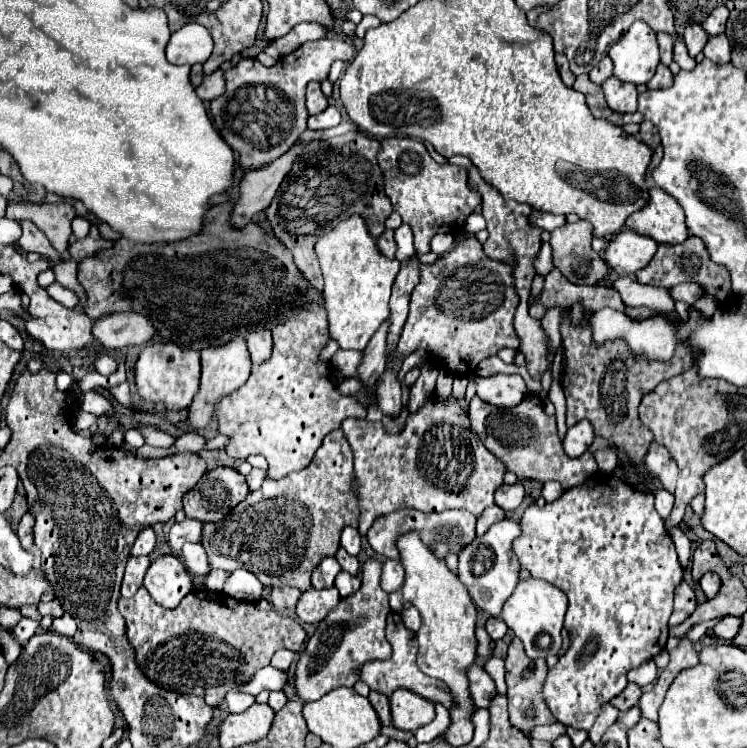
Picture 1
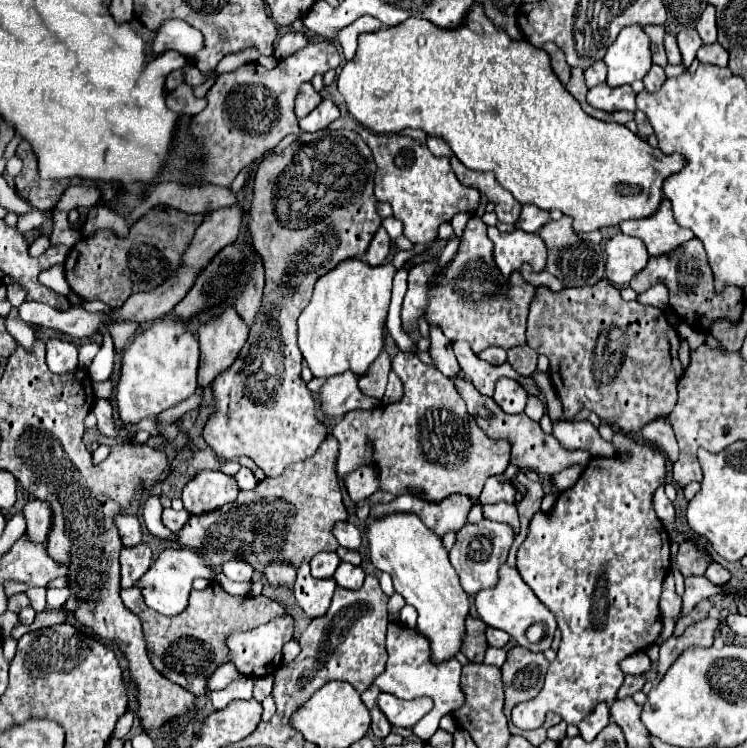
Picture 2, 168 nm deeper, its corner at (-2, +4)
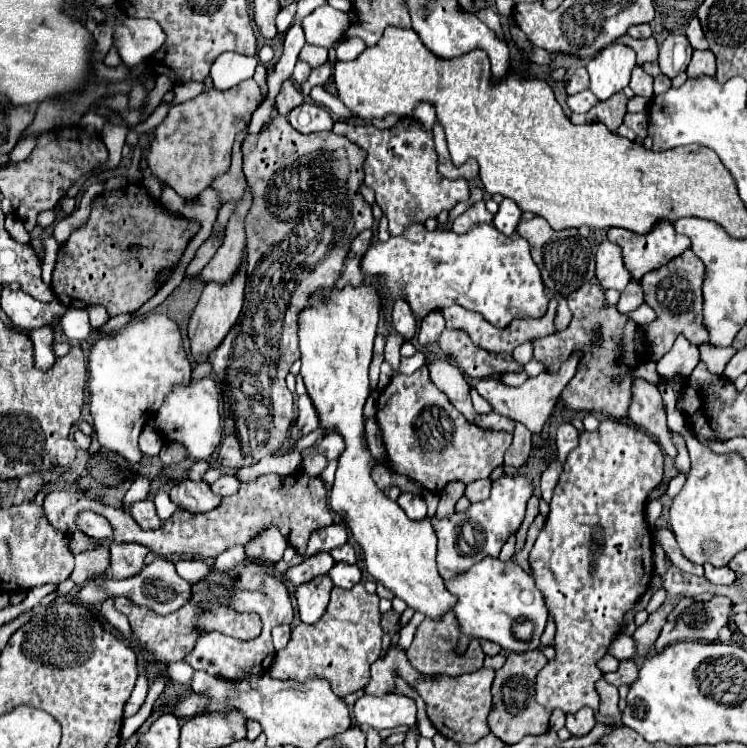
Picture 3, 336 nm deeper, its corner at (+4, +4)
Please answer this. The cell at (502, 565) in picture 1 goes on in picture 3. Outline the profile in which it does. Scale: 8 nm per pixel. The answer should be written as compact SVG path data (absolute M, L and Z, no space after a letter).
M501 476L493 482L491 496L483 502L471 504L469 510L463 514L453 514L445 520L431 518L431 524L439 538L439 574L443 580L455 580L459 574L467 572L473 564L481 562L485 556L499 556L503 542L509 538L511 532L519 528L523 522L527 500L533 494L533 486L525 476Z

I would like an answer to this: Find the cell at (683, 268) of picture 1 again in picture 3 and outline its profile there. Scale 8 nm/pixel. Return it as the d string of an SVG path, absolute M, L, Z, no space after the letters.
M687 248L681 256L669 260L663 268L651 270L641 278L641 286L645 290L645 302L657 312L657 320L641 328L647 340L647 354L651 356L653 362L657 362L663 354L671 350L677 334L685 334L687 340L693 344L707 342L707 330L703 328L703 310L701 310L703 274L705 274L703 262L693 254L691 248Z

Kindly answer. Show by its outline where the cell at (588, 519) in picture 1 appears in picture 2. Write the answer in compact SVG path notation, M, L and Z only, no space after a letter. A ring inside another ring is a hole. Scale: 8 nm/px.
M621 430L613 432L611 444L615 456L591 458L575 486L559 494L553 512L539 512L531 520L529 534L517 552L517 572L555 614L563 632L557 658L545 674L543 690L537 698L517 704L511 712L513 724L523 730L539 728L549 710L557 712L567 724L579 724L599 702L611 704L623 684L619 662L635 652L647 650L661 632L659 596L663 578L671 566L671 552L669 534L653 508L653 494L665 482L667 458L649 444L635 442ZM619 454L629 454L629 458L623 460Z

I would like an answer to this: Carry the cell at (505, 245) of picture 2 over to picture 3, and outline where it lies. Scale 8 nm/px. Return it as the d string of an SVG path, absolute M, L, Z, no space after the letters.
M492 223L473 226L461 235L439 228L427 232L423 224L413 224L401 236L391 236L387 242L371 242L363 256L363 274L385 276L389 298L397 300L401 294L421 318L433 310L459 304L467 310L477 310L493 326L505 328L515 318L543 316L549 302L527 240L507 237Z

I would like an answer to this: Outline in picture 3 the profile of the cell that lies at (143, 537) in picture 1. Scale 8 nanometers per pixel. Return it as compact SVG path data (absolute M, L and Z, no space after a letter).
M85 510L77 516L77 528L81 528L87 536L93 538L111 538L111 524L91 510Z

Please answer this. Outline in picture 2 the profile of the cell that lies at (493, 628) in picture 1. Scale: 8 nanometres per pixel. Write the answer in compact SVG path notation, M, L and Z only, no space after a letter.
M487 628L487 644L493 648L503 648L509 642L509 634L495 630L495 628Z

